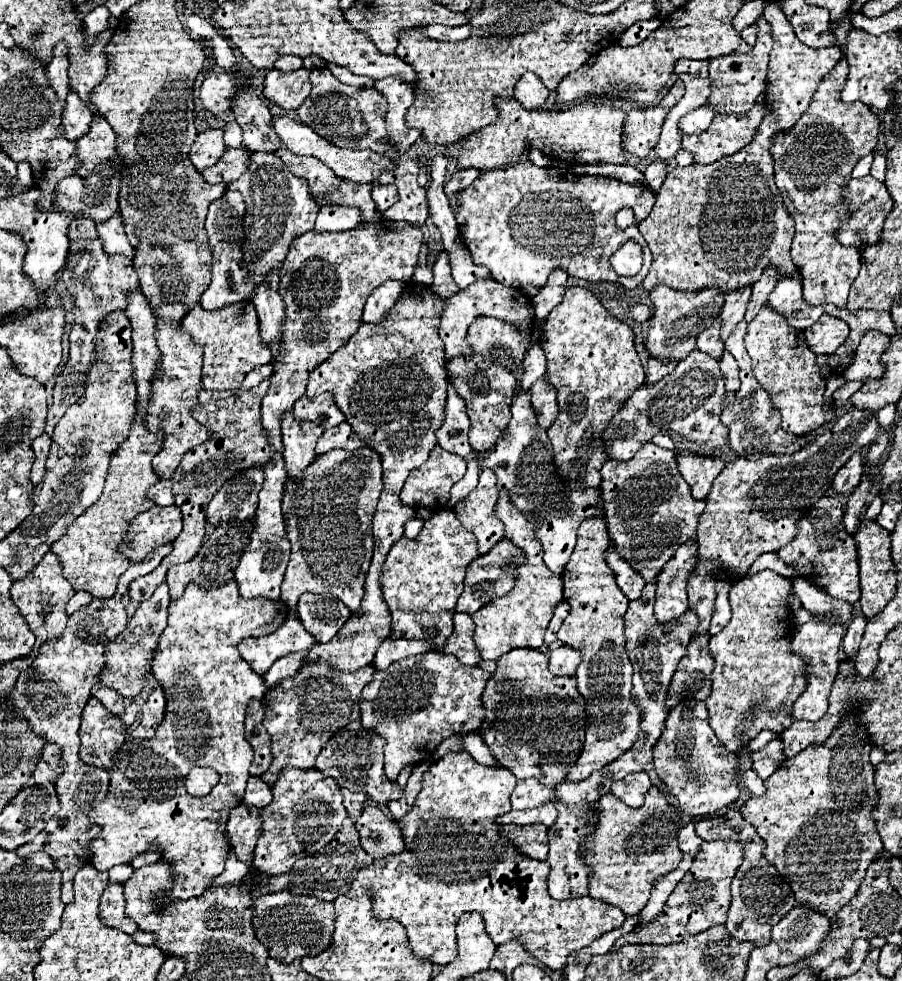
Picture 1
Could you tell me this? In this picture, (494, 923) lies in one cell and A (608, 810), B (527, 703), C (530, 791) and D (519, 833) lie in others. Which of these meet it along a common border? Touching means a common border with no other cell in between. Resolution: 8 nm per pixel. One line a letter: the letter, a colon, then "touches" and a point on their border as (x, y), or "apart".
A: touches (609, 903)
B: touches (510, 771)
C: touches (511, 794)
D: touches (518, 847)

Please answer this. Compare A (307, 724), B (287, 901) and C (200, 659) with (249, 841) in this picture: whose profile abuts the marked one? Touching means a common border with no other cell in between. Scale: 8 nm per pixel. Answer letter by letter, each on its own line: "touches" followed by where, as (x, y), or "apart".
A: apart
B: apart
C: touches (226, 825)

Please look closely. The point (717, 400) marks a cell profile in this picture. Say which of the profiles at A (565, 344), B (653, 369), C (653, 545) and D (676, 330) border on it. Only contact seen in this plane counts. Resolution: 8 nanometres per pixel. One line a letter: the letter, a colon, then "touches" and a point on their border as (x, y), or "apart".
A: touches (613, 416)
B: touches (663, 378)
C: touches (629, 458)
D: touches (686, 355)

